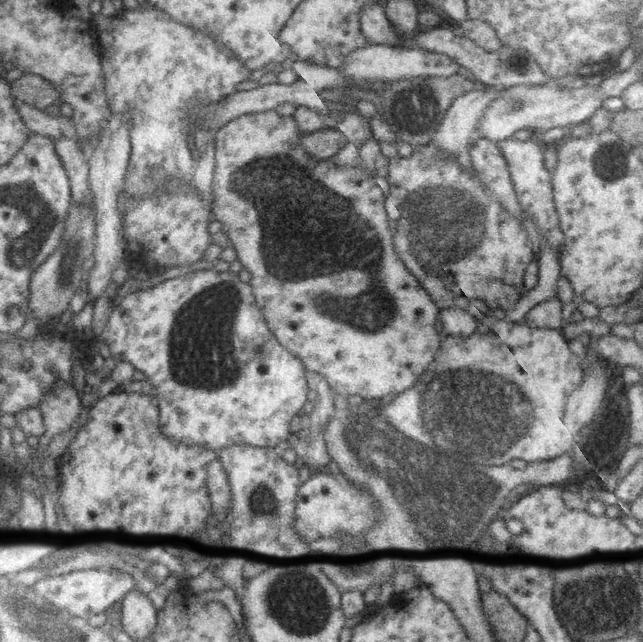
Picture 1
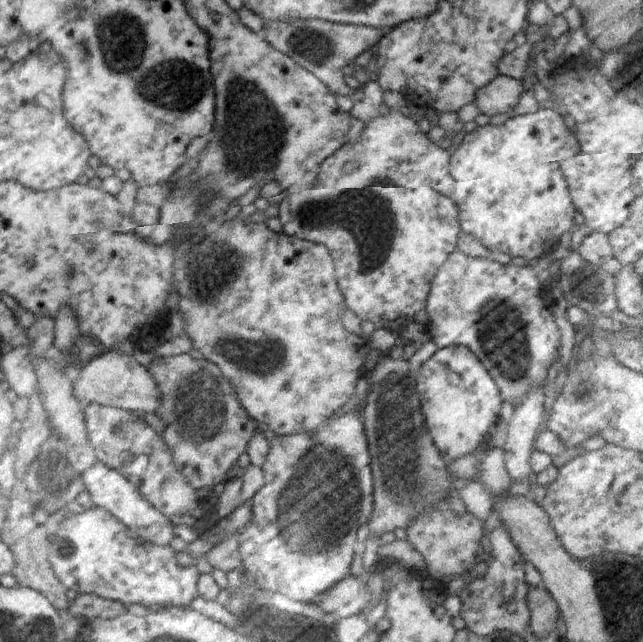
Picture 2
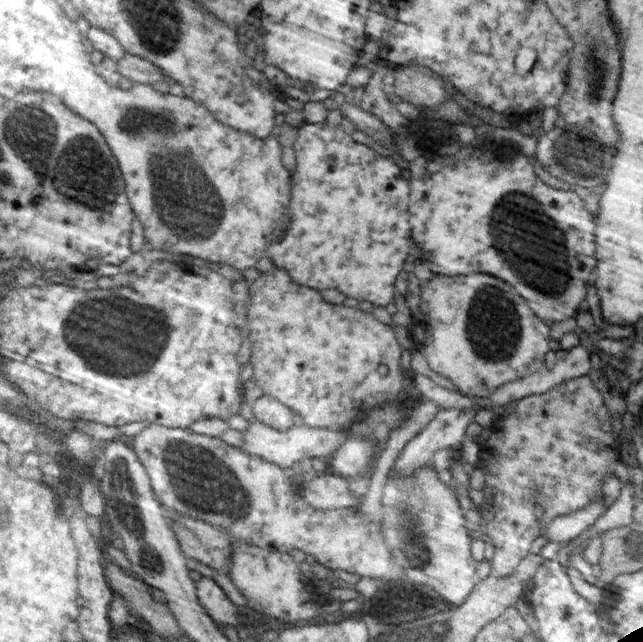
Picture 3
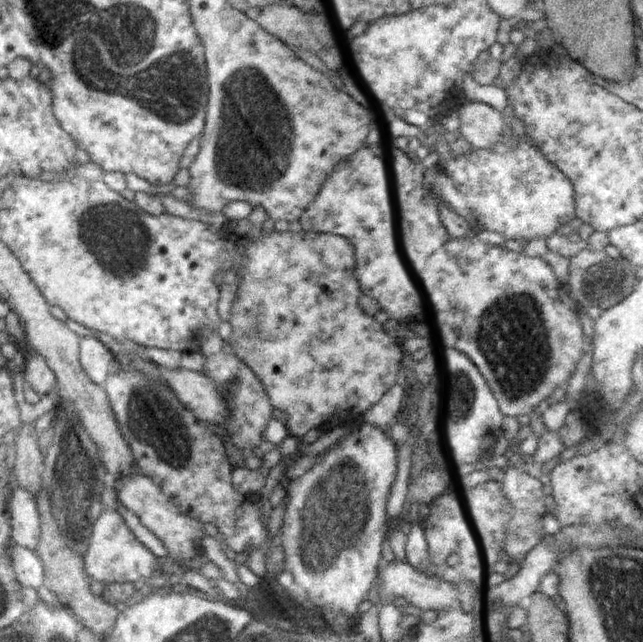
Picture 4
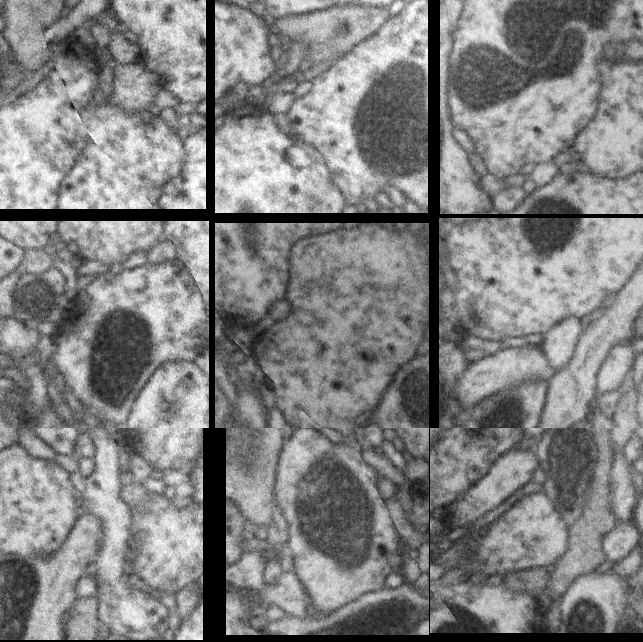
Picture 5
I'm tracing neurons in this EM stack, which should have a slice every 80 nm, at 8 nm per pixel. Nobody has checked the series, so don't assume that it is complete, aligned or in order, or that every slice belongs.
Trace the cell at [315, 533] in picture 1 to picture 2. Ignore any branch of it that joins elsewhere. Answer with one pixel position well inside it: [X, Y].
[458, 404]

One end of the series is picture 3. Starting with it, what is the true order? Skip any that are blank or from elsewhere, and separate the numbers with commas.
3, 4, 5, 2, 1

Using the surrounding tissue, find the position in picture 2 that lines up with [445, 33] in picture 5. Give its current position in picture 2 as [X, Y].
[213, 41]

